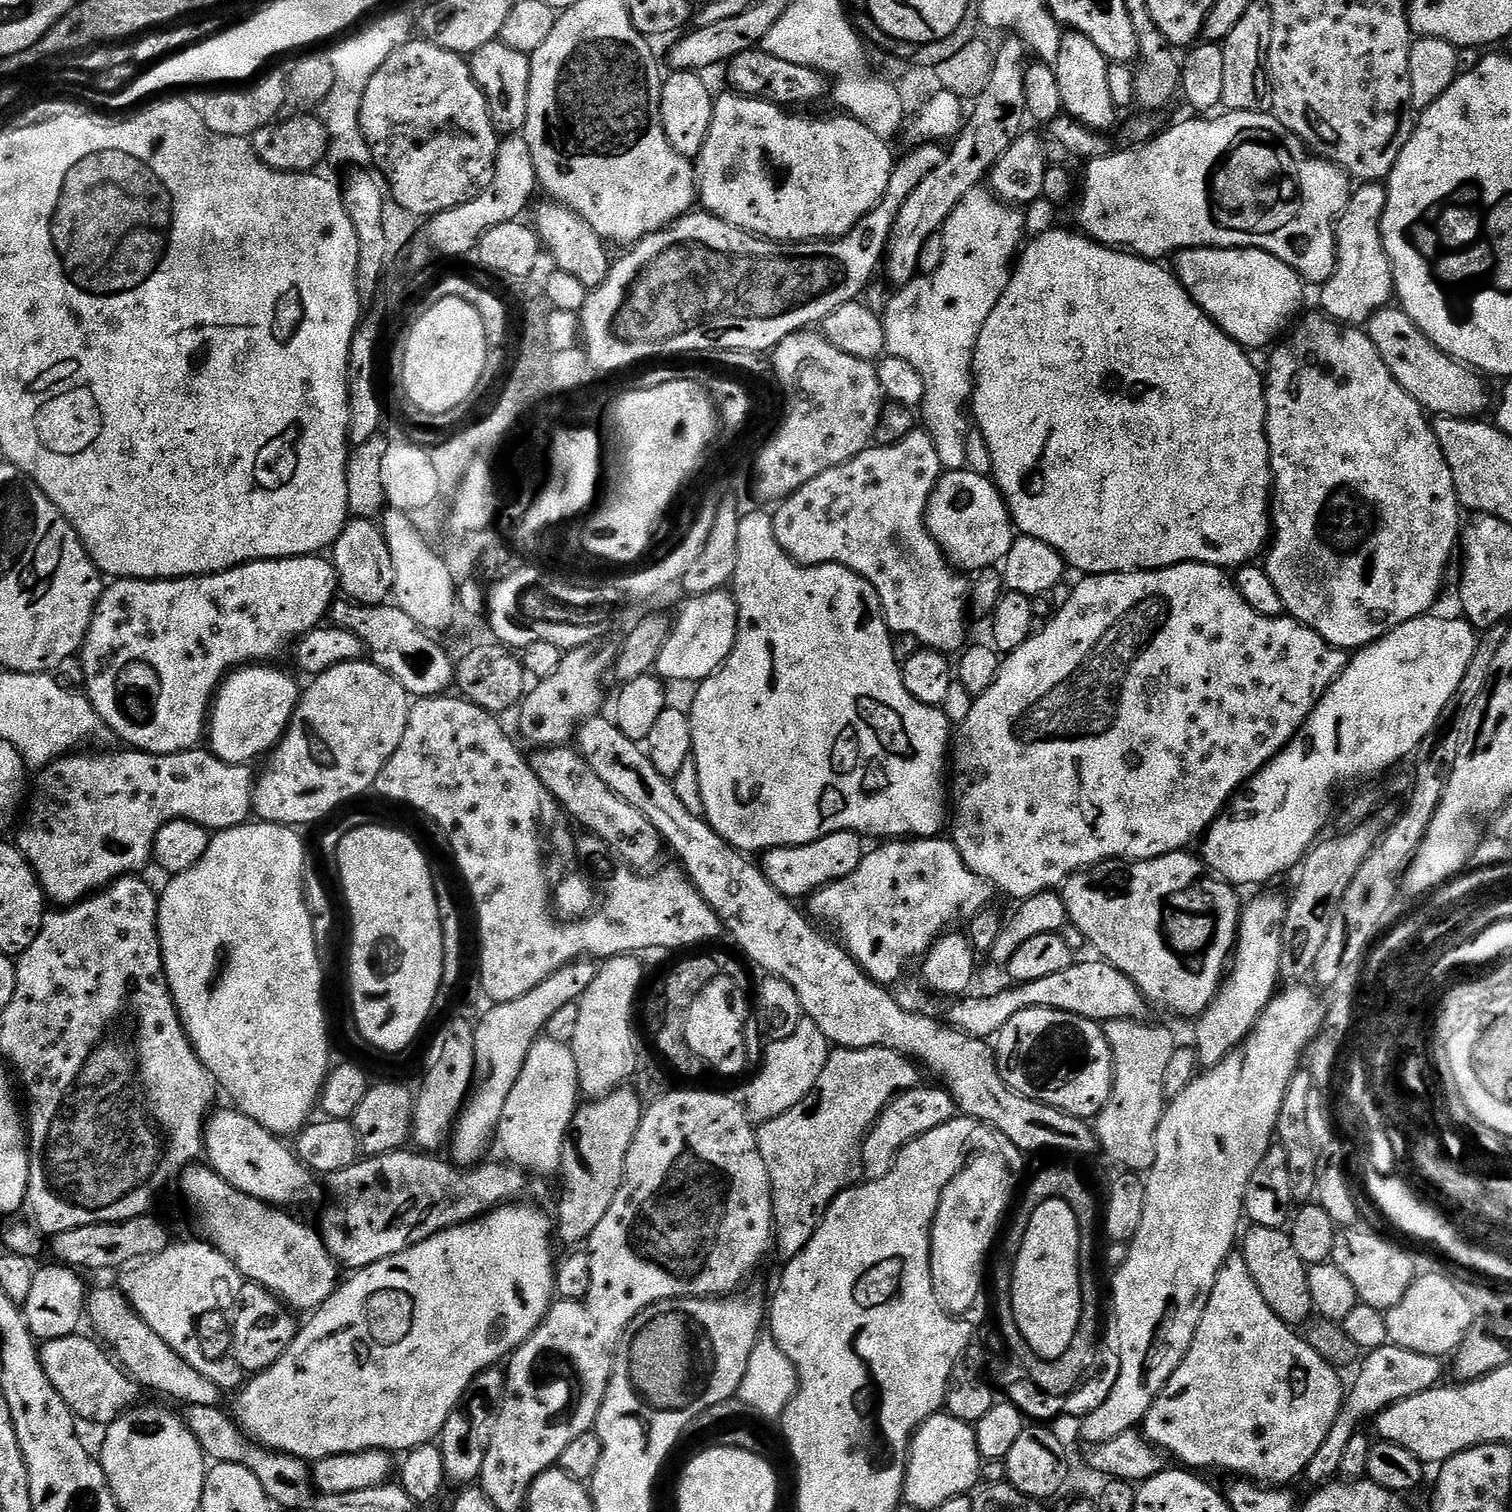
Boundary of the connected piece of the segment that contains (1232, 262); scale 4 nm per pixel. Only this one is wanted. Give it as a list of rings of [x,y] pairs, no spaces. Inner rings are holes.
[[[1183,248],[1177,253],[1176,259],[1176,276],[1185,290],[1241,347],[1264,346],[1270,341],[1273,343],[1279,337],[1278,332],[1302,306],[1305,281],[1288,263],[1274,258],[1272,254],[1260,248]]]

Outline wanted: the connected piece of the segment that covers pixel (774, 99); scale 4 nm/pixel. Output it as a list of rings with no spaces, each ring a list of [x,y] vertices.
[[[763,47],[751,48],[738,54],[726,65],[728,85],[731,91],[741,96],[754,96],[761,100],[769,100],[771,104],[796,106],[792,104],[812,104],[829,95],[830,80],[823,72],[810,66],[797,66],[794,62],[785,62],[782,58],[774,58],[774,54],[766,54]]]

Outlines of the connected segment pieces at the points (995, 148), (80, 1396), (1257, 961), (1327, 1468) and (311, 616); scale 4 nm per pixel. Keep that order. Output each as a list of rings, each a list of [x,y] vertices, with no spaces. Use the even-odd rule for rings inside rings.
[[[1012,34],[1004,45],[995,49],[993,73],[986,90],[977,96],[970,108],[970,115],[960,130],[960,135],[951,141],[943,162],[918,186],[914,194],[906,198],[898,218],[888,235],[888,249],[884,251],[882,272],[888,275],[893,289],[905,288],[910,281],[917,279],[920,268],[920,255],[932,235],[939,233],[944,224],[954,214],[954,206],[970,194],[970,190],[981,187],[989,179],[992,168],[1010,150],[1010,146],[1025,131],[1024,120],[1028,116],[1026,106],[1026,86],[1030,49],[1019,36]]]
[[[73,1334],[66,1338],[43,1341],[38,1348],[40,1361],[46,1370],[46,1378],[50,1378],[50,1386],[54,1386],[54,1390],[58,1390],[58,1394],[62,1394],[62,1402],[66,1402],[66,1406],[70,1406],[72,1415],[76,1417],[77,1421],[84,1423],[85,1420],[88,1424],[107,1426],[116,1421],[123,1412],[137,1407],[139,1400],[136,1399],[142,1395],[142,1389],[91,1335],[88,1335],[89,1337],[80,1335]]]
[[[1260,890],[1240,913],[1240,933],[1236,936],[1234,966],[1229,967],[1220,992],[1212,1004],[1195,1021],[1196,1049],[1199,1063],[1210,1069],[1225,1060],[1254,1030],[1258,1018],[1266,1010],[1281,987],[1280,963],[1283,958],[1283,928],[1286,926],[1287,899],[1276,892]]]
[[[1391,1342],[1367,1353],[1355,1369],[1356,1381],[1347,1389],[1344,1404],[1340,1408],[1334,1426],[1330,1428],[1330,1434],[1326,1434],[1322,1446],[1318,1446],[1318,1454],[1310,1458],[1303,1479],[1309,1480],[1312,1486],[1323,1486],[1335,1481],[1340,1476],[1342,1457],[1346,1455],[1350,1438],[1358,1435],[1359,1428],[1356,1427],[1363,1420],[1371,1421],[1379,1416],[1392,1404],[1402,1402],[1406,1398],[1414,1398],[1414,1394],[1422,1394],[1426,1390],[1437,1387],[1445,1379],[1444,1368],[1446,1372],[1445,1361],[1439,1356],[1418,1354],[1418,1350],[1406,1350]]]
[[[323,555],[287,556],[285,560],[255,560],[249,564],[240,564],[225,572],[213,572],[210,576],[184,576],[181,580],[118,580],[113,579],[100,595],[98,606],[92,615],[88,627],[88,636],[84,640],[82,657],[84,656],[84,684],[89,702],[100,715],[105,729],[125,740],[132,750],[149,752],[155,756],[169,756],[179,752],[190,752],[197,747],[200,739],[206,736],[206,725],[213,705],[213,697],[224,679],[233,669],[243,665],[255,665],[257,662],[272,662],[275,656],[289,651],[290,645],[305,636],[310,630],[321,627],[332,611],[332,605],[338,596],[336,567],[331,559]]]

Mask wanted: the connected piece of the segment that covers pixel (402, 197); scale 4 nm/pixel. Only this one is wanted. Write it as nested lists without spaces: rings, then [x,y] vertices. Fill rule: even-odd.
[[[413,38],[398,50],[394,50],[394,54],[390,54],[390,58],[386,58],[382,70],[378,70],[378,74],[374,74],[374,78],[370,78],[370,86],[366,86],[366,94],[362,98],[360,125],[362,134],[370,146],[372,164],[386,177],[386,188],[391,199],[417,218],[431,218],[439,215],[440,212],[450,211],[452,208],[470,203],[492,184],[492,179],[495,176],[496,155],[502,140],[492,125],[486,98],[482,94],[478,82],[474,82],[471,63],[457,52],[447,52],[444,48],[423,38]]]

